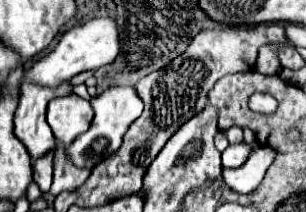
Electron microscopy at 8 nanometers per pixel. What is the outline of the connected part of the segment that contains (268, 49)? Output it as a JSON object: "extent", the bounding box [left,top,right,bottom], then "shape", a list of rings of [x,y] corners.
{"extent":[256,44,282,74],"shape":[[[270,44],[270,46],[262,46],[258,52],[258,62],[256,62],[256,70],[262,74],[280,74],[282,66],[278,60],[278,52],[282,52],[282,44]]]}

